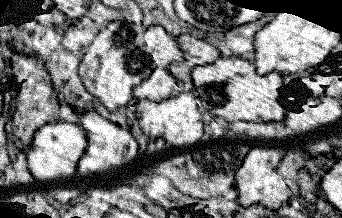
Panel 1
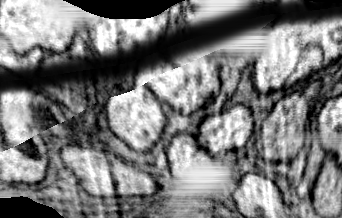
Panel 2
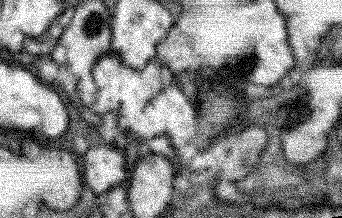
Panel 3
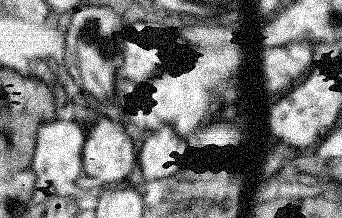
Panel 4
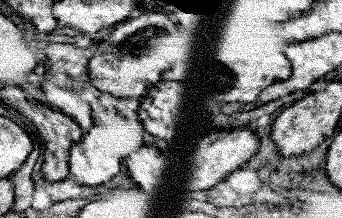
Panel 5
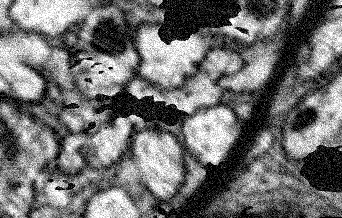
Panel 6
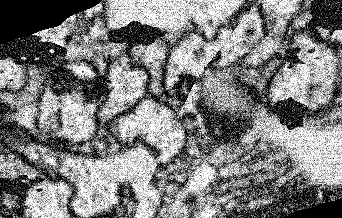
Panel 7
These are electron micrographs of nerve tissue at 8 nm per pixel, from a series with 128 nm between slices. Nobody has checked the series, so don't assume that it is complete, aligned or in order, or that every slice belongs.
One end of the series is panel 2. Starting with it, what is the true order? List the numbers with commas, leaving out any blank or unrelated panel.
2, 3, 6, 5, 4, 1, 7

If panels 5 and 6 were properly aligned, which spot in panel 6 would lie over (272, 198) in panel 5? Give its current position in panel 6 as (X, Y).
(293, 180)

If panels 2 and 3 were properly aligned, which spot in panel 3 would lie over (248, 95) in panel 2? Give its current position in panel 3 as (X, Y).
(92, 139)

